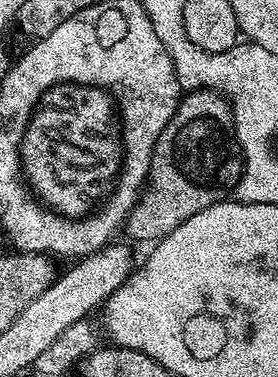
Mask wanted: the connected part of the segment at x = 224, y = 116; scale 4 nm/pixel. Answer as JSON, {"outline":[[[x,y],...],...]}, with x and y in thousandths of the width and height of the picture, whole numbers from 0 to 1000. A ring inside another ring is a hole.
{"outline":[[[698,239],[651,257],[640,286],[597,329],[583,361],[547,406],[547,432],[525,501],[493,533],[489,554],[460,570],[453,621],[493,631],[504,642],[558,647],[579,642],[640,594],[669,594],[683,573],[755,552],[770,541],[809,533],[845,507],[878,459],[878,424],[863,395],[863,377],[849,369],[849,329],[835,305],[835,276],[802,249],[773,239]]]}

